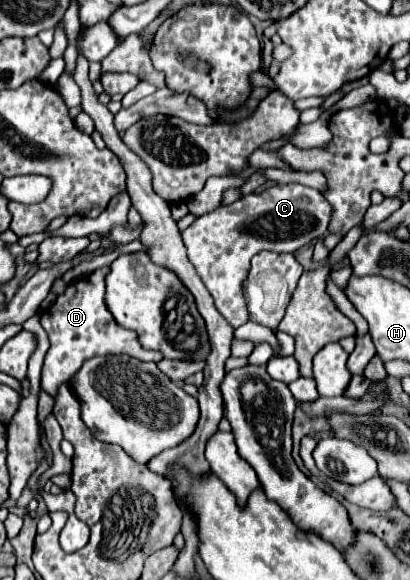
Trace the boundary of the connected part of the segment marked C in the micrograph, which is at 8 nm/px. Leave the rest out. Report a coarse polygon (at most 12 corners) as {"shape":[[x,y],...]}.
{"shape":[[277,183],[181,231],[189,261],[233,329],[263,249],[325,235],[317,189]]}

